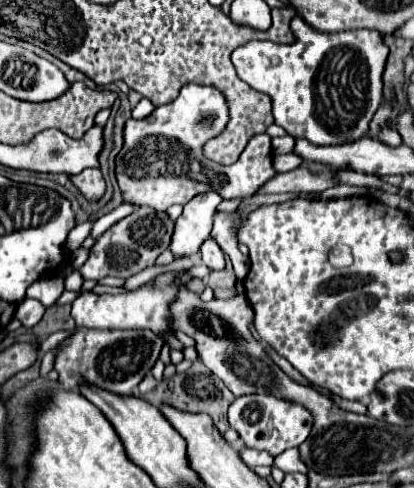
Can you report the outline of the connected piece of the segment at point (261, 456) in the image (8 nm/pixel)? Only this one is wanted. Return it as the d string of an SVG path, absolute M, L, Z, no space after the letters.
M242 447L242 451L240 451L240 457L242 457L242 461L252 469L252 467L256 467L256 465L266 465L266 467L272 467L274 465L274 457L270 455L270 453L266 453L266 451L252 451L252 449L248 449L248 447Z

